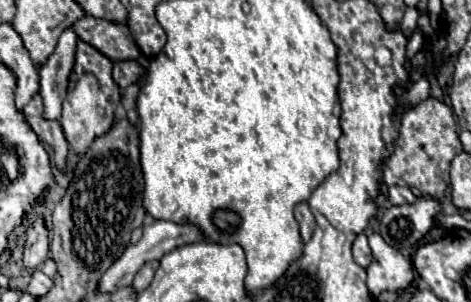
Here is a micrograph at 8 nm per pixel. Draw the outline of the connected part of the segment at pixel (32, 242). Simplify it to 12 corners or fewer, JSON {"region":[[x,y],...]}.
{"region":[[34,220],[22,264],[36,270],[48,254],[48,230]]}

